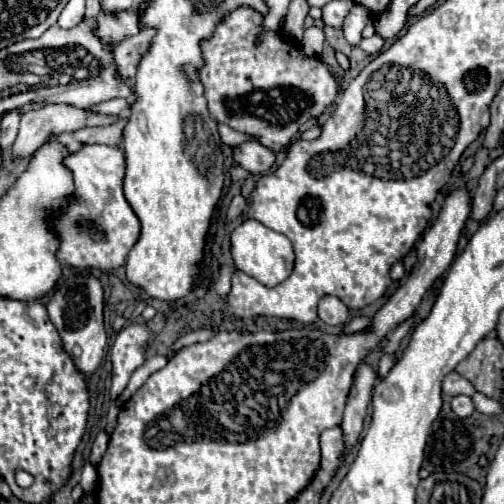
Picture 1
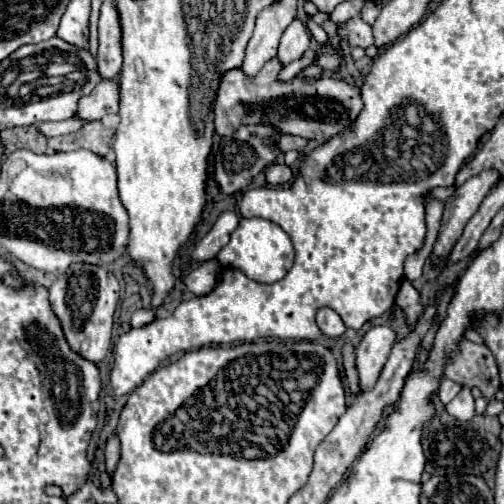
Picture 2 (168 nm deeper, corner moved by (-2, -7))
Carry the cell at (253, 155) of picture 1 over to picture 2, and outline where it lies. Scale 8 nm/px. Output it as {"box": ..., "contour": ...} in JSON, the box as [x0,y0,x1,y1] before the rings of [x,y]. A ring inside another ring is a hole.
{"box":[265,164,293,186],"contour":[[[271,164],[269,168],[265,168],[265,176],[267,176],[267,182],[273,186],[289,184],[293,180],[293,172],[285,164]]]}

